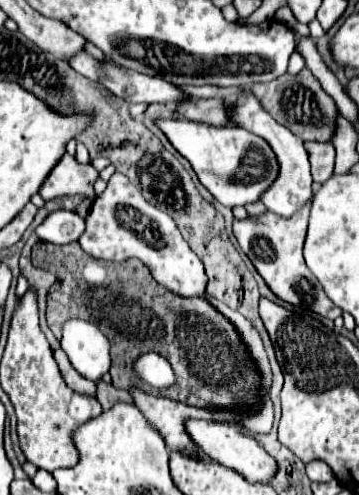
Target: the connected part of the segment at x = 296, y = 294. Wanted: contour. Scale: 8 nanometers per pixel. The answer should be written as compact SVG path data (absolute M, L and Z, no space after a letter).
M309 203L301 211L297 211L297 215L293 215L289 219L283 219L273 213L265 213L261 217L249 217L245 221L235 219L233 231L235 231L235 237L237 237L243 253L253 261L259 275L265 279L265 283L271 287L271 291L279 299L283 299L291 305L307 307L319 315L335 319L341 315L341 309L335 307L331 303L331 299L327 299L321 283L317 283L317 277L309 271L309 267L305 265L305 259L303 259L307 217L309 217Z

